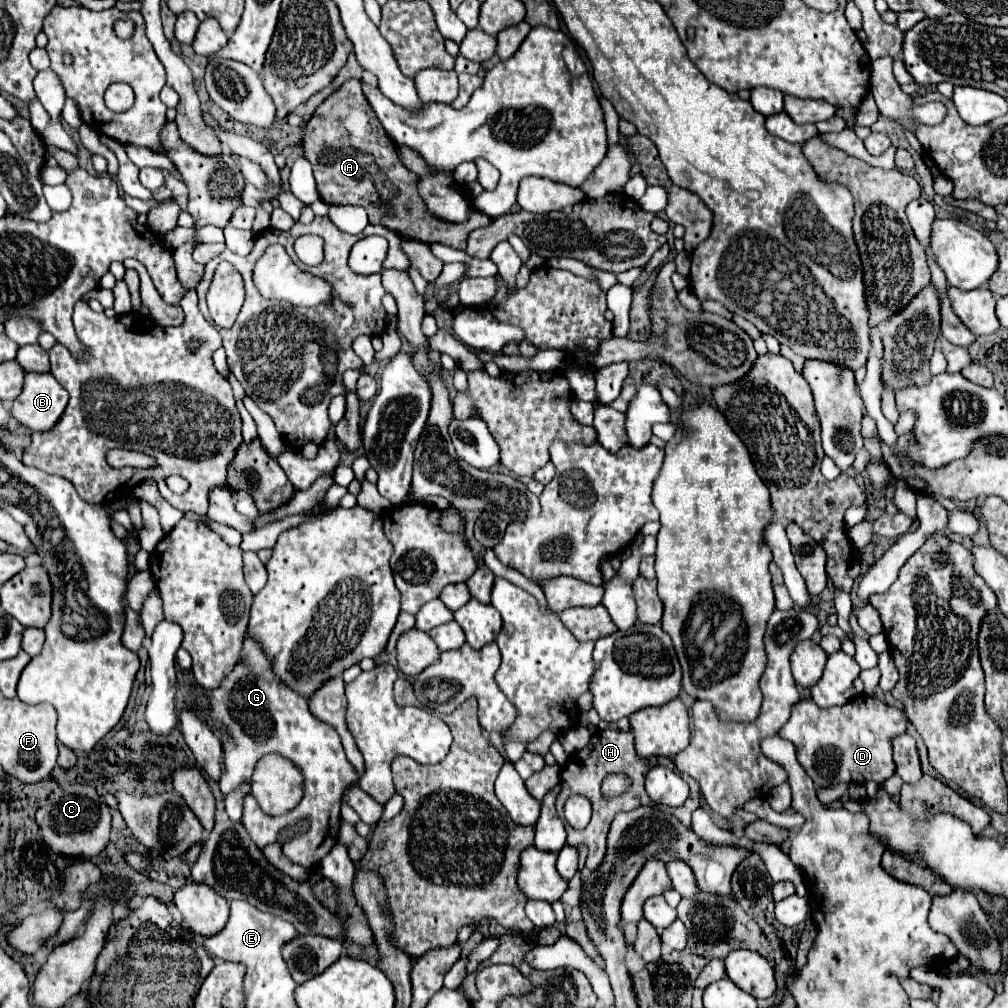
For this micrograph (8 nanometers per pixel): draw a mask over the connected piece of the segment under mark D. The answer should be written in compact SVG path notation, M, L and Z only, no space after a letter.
M858 695L842 707L820 709L814 701L800 701L792 707L792 717L780 729L780 737L796 747L796 757L816 787L834 783L884 783L894 775L892 741L908 729L908 717L902 709L886 705L872 695Z

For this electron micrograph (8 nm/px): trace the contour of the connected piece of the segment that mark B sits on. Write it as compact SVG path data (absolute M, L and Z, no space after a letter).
M26 373L24 391L12 403L12 417L30 431L48 431L68 403L68 391L50 373Z

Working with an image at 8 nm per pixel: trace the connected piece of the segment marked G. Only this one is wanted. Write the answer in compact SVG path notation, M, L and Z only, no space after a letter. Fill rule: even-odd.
M244 637L240 661L220 683L220 687L210 693L210 703L212 717L216 717L220 725L228 725L230 731L228 737L224 737L222 741L224 775L220 777L220 791L224 795L234 791L242 781L250 781L254 765L262 755L280 753L302 767L306 793L296 809L282 817L272 817L260 809L253 796L248 795L244 799L242 823L258 847L280 843L284 855L290 861L300 863L306 869L314 869L324 853L328 853L328 849L332 849L332 845L338 841L342 789L358 781L358 773L348 763L338 733L328 723L316 719L310 713L306 699L288 689L272 673L272 663L268 661L268 655L252 637ZM302 821L308 821L308 831L294 833L288 839L280 837L286 827L294 827Z

